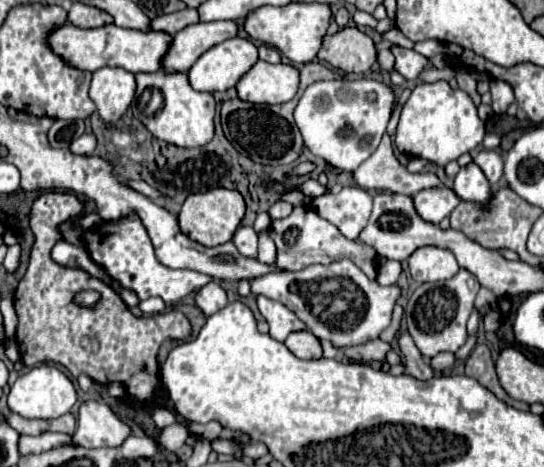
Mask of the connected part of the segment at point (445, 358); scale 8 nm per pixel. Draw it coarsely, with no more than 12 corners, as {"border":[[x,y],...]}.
{"border":[[439,353],[431,359],[435,371],[447,371],[455,365],[455,353]]}

